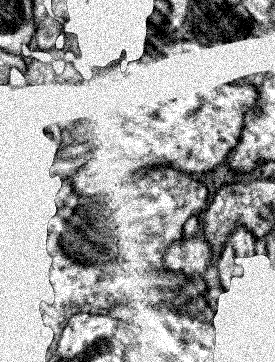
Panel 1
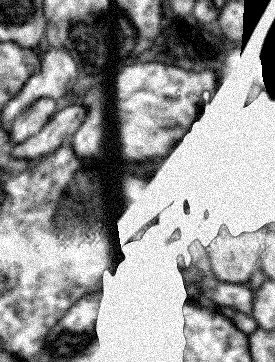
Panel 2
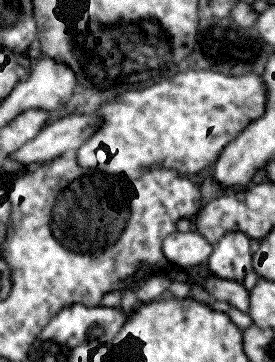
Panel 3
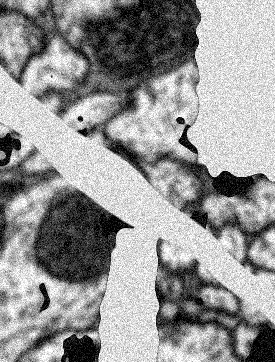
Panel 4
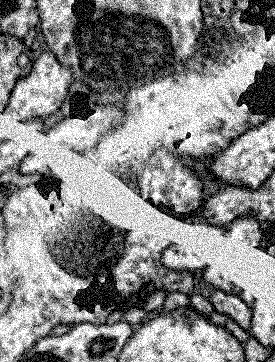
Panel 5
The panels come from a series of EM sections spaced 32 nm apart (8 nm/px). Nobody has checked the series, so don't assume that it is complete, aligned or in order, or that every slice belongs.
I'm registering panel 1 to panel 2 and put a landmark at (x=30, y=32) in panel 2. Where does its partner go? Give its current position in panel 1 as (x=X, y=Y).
(x=16, y=38)

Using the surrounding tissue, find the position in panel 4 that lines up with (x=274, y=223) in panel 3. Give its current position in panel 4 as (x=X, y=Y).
(x=269, y=218)

